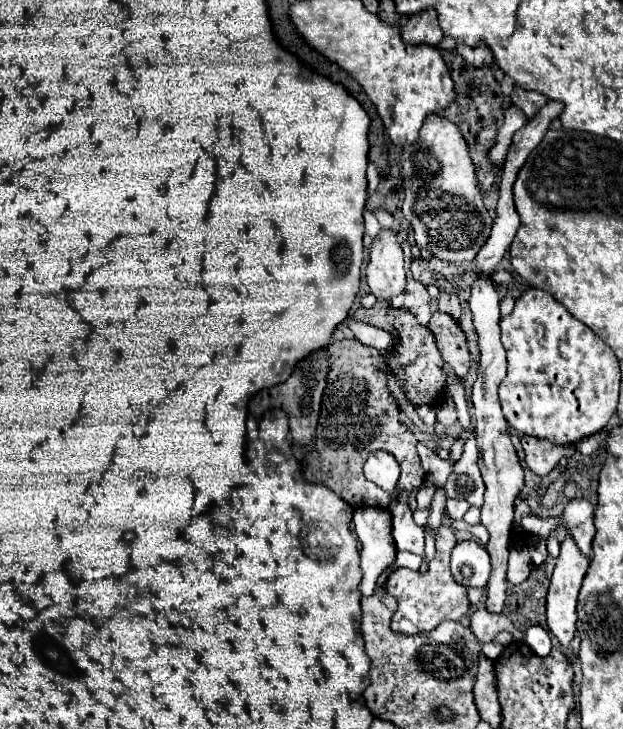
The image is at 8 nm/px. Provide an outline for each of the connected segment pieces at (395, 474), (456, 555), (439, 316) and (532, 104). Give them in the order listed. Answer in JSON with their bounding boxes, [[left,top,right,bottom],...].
[[364,450,400,484],[452,540,490,588],[428,310,470,378],[512,86,548,118]]

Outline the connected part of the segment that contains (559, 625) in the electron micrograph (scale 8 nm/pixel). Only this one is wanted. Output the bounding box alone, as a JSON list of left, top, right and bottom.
[546,536,590,648]

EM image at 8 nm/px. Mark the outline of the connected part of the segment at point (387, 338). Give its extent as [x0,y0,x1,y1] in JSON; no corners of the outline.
[346,318,396,350]

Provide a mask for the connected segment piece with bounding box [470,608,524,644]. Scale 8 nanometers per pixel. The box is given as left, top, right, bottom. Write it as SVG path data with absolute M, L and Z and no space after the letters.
M480 608L470 616L470 628L480 644L494 640L496 634L502 630L512 632L516 641L522 641L524 637L524 634L514 628L512 622L504 614L490 614L490 612L486 612L486 608Z

